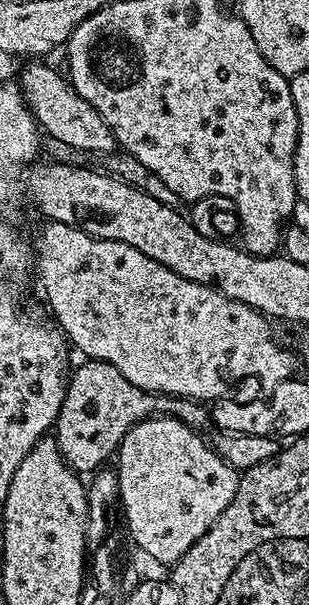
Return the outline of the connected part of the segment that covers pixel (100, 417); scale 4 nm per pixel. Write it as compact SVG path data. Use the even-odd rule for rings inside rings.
M86 360L83 363L83 366L75 374L73 371L69 375L66 395L56 423L56 437L60 452L67 464L73 470L78 471L79 475L89 475L91 472L97 471L103 464L109 463L106 461L109 458L111 461L117 455L118 446L124 440L127 432L137 422L142 422L146 418L155 416L179 418L184 424L188 424L193 430L199 432L205 431L206 422L208 426L208 410L207 407L206 410L202 407L205 405L201 401L193 398L172 398L168 394L149 394L146 390L136 388L136 384L132 384L132 380L124 380L124 376L120 376L120 372L116 368L112 368L112 364L93 360Z

